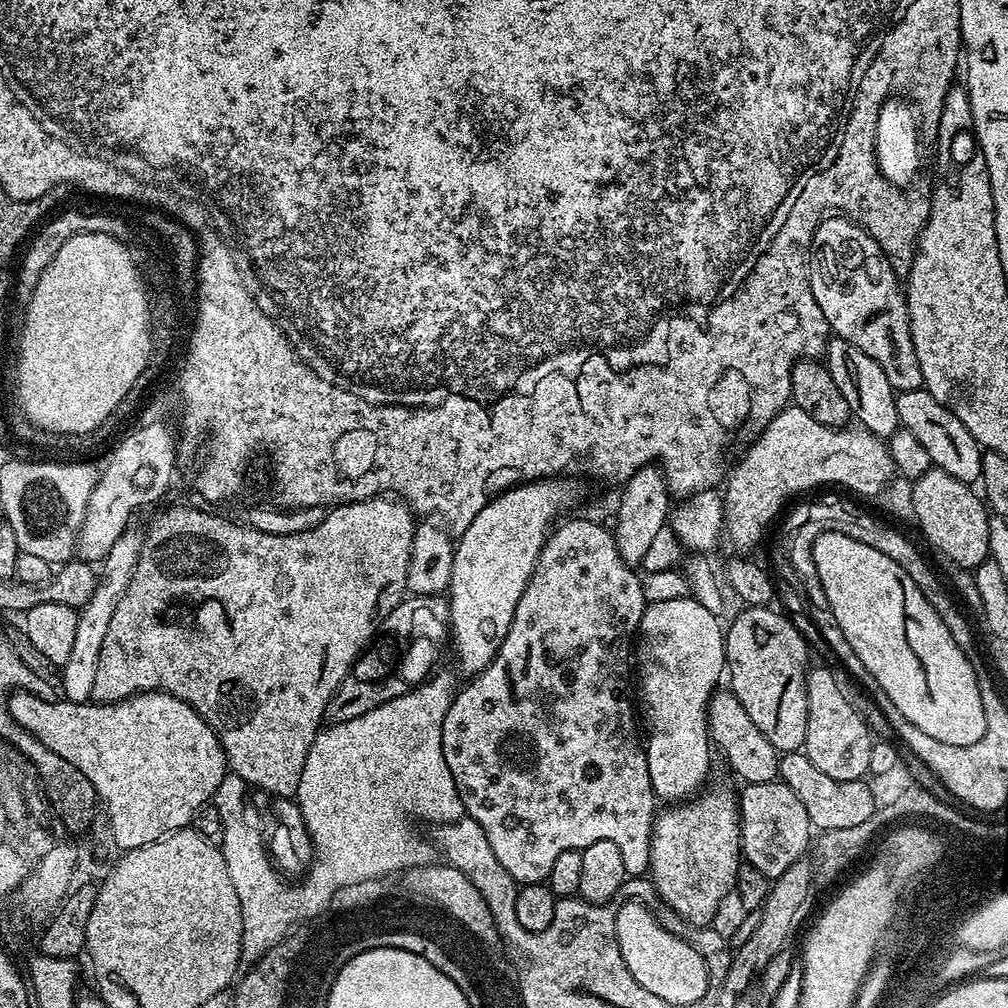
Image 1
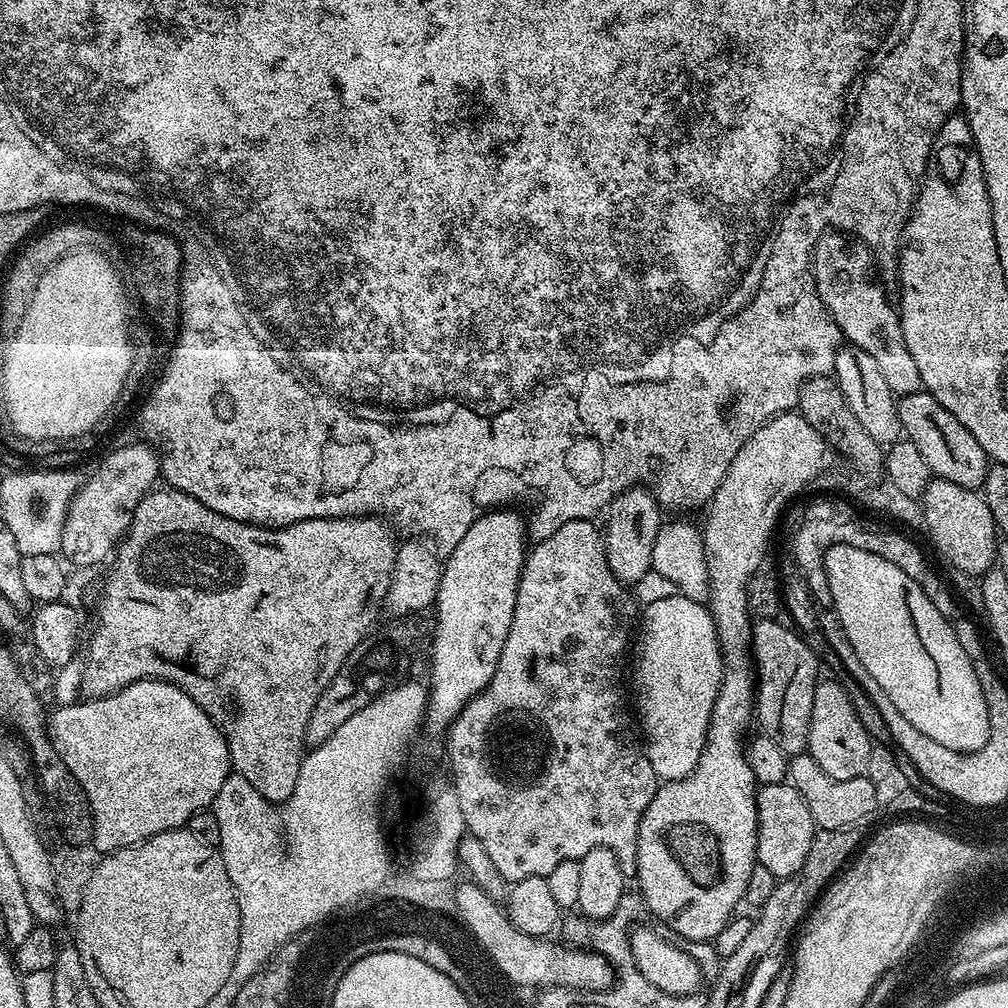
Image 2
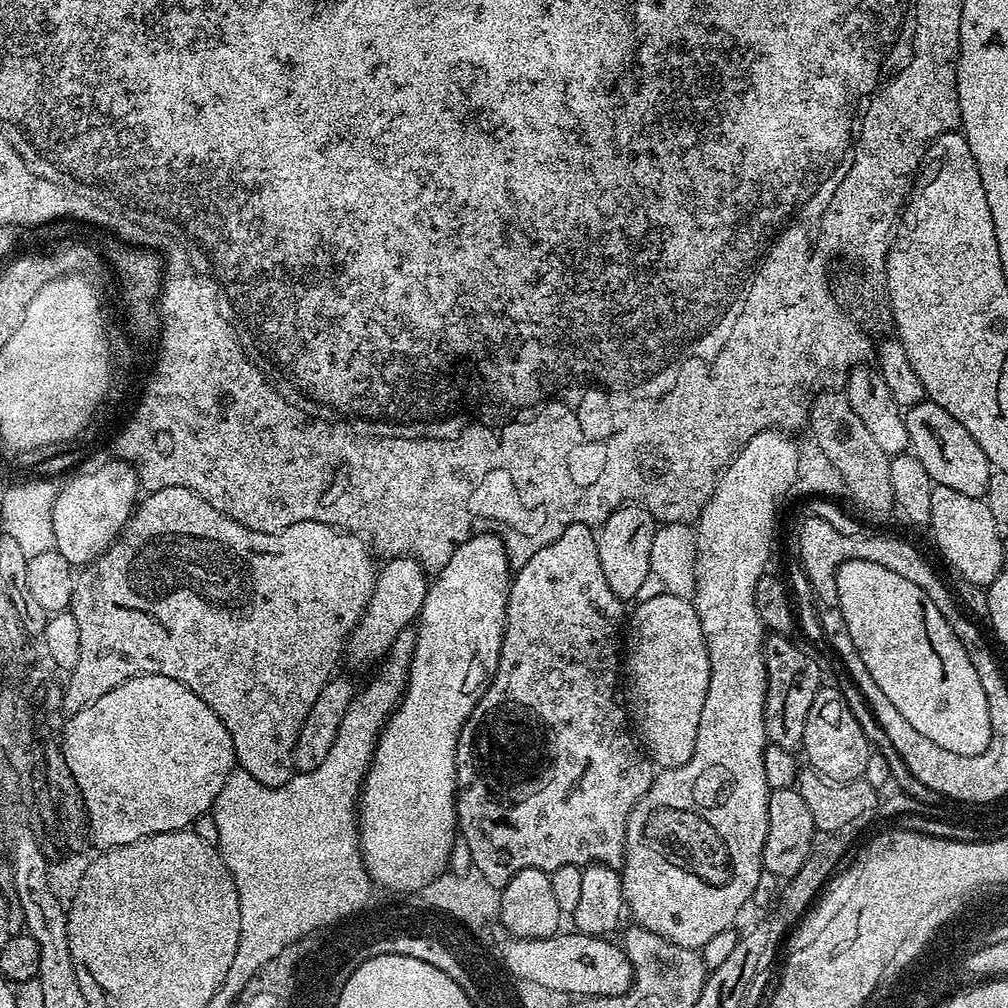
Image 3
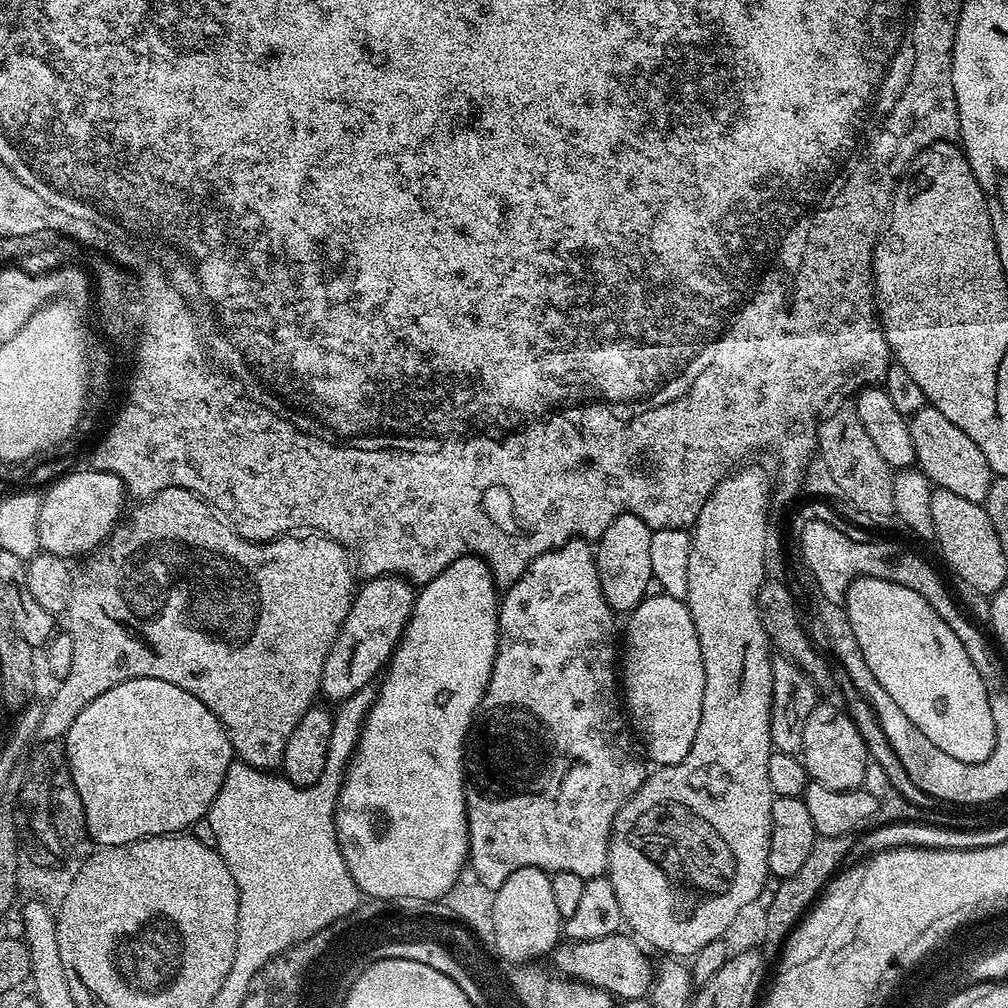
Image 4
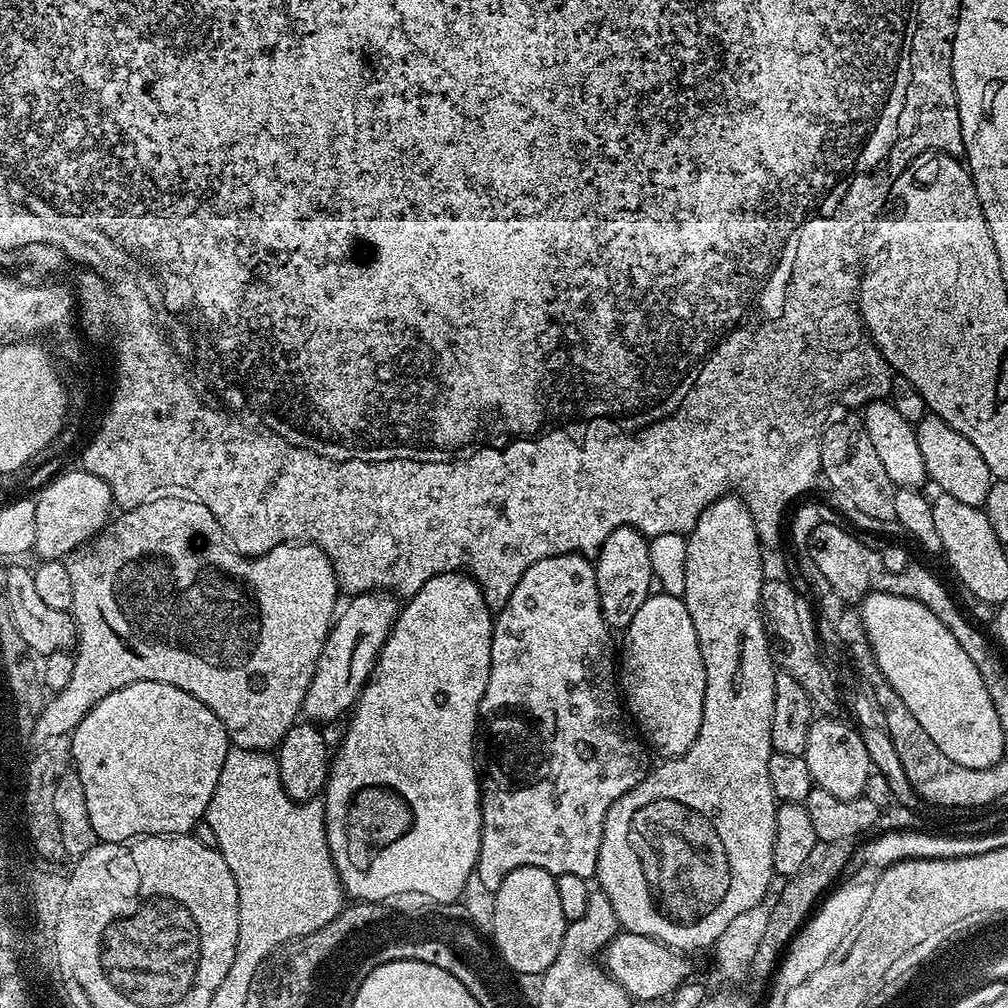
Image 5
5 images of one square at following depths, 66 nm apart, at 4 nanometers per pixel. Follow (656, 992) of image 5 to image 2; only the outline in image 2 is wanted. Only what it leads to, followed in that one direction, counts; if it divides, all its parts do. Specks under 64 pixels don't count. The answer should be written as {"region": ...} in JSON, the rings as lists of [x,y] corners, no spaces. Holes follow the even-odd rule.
{"region":[[[463,882],[454,888],[454,911],[460,915],[462,923],[468,927],[473,941],[488,948],[496,963],[512,976],[511,981],[521,989],[532,988],[578,988],[581,992],[601,992],[611,988],[614,983],[614,969],[607,958],[599,952],[585,950],[575,946],[567,946],[562,942],[555,944],[552,938],[537,938],[530,934],[522,934],[509,921],[503,907],[487,896],[474,883]]]}

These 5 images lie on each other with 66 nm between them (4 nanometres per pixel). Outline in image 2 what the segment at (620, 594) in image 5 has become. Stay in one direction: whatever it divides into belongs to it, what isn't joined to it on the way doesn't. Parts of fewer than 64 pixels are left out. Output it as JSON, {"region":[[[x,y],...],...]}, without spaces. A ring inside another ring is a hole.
{"region":[[[643,486],[623,492],[607,509],[608,525],[603,525],[602,528],[606,562],[614,578],[618,578],[625,586],[635,585],[644,574],[652,571],[651,554],[662,523],[660,515],[662,515],[660,504]]]}

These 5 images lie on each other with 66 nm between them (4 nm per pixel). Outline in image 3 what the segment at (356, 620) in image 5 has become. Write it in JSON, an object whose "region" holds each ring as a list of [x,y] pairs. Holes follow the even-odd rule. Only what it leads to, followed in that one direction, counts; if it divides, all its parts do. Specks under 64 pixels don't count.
{"region":[[[393,556],[383,561],[382,567],[376,573],[374,590],[370,594],[370,602],[364,607],[362,618],[357,622],[356,629],[348,638],[346,660],[356,668],[364,668],[367,664],[375,665],[387,656],[390,646],[400,639],[401,632],[407,632],[417,623],[422,606],[426,602],[426,594],[430,583],[429,573],[424,571],[413,556]]]}

